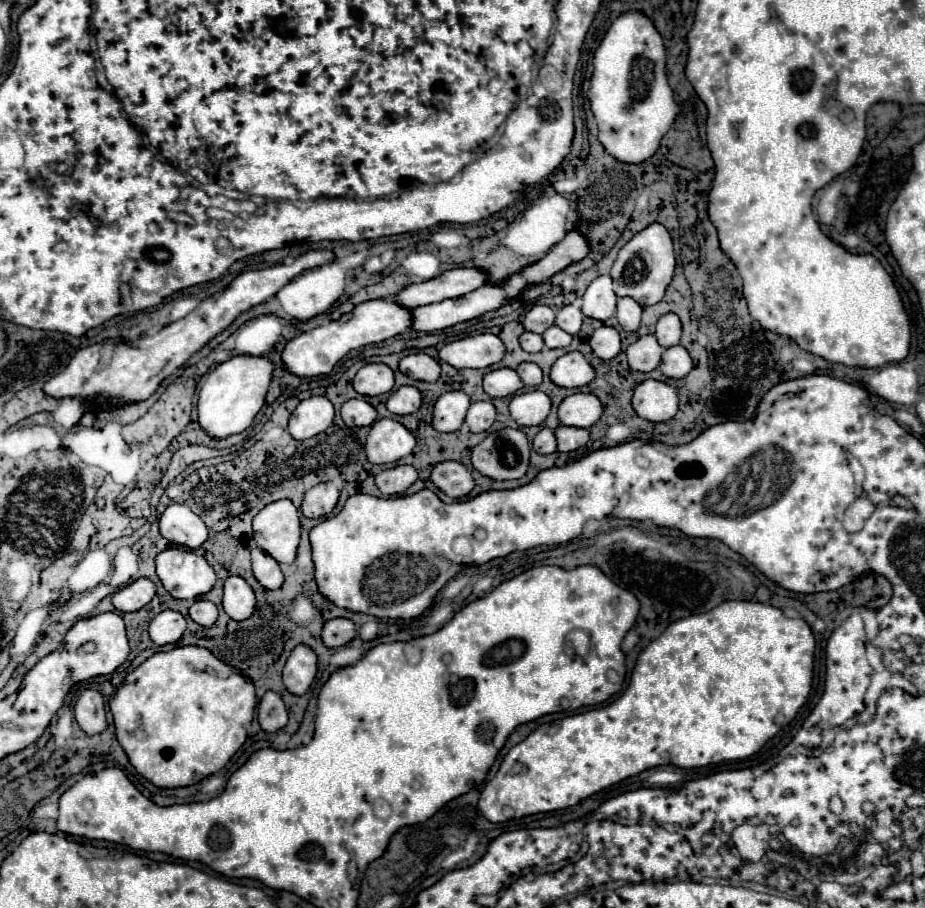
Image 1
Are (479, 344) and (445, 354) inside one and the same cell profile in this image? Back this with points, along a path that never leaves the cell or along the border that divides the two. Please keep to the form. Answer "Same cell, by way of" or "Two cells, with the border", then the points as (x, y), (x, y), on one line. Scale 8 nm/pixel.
Same cell, by way of (463, 356)

